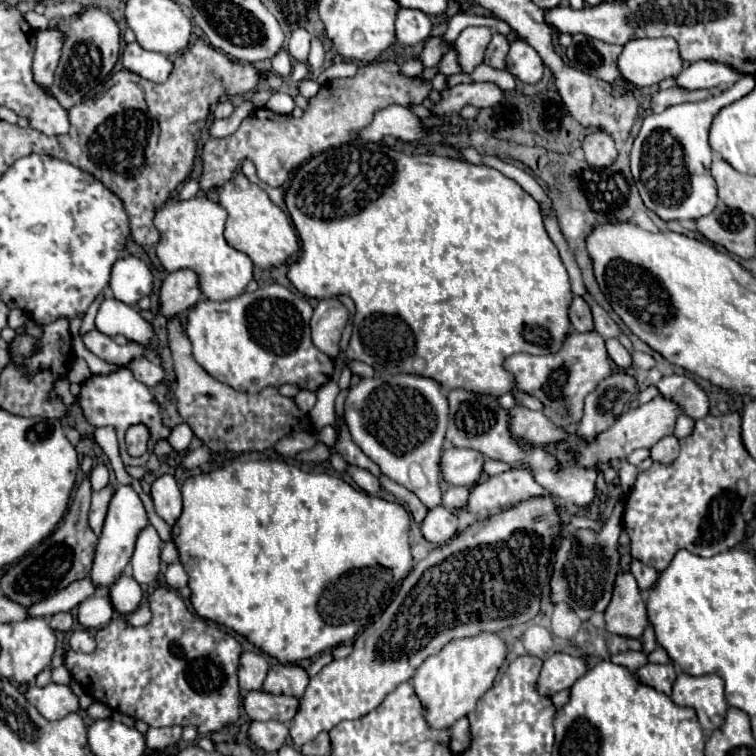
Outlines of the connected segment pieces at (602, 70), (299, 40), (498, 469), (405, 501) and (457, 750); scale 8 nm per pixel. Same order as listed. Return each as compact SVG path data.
M574 35L570 47L566 49L566 57L570 59L570 65L574 69L610 83L612 79L620 77L620 71L616 67L620 51L622 47L598 39L588 39L586 35Z
M296 29L292 31L290 35L290 41L288 41L288 51L290 55L296 59L296 61L306 61L308 57L308 51L310 51L310 41L312 41L312 35L306 31L306 29Z
M490 459L490 461L486 461L484 463L484 473L486 475L498 475L498 473L504 473L504 471L508 471L510 469L510 465L508 463L502 463L502 461L494 461L494 459Z
M386 477L382 479L382 485L396 497L396 501L400 501L402 505L406 505L406 509L410 511L410 515L414 517L416 523L422 523L422 521L424 521L428 509L424 507L424 503L422 503L414 493L410 493L410 491L404 489L402 485L398 485L398 483L394 483L394 481L386 479Z
M462 717L452 725L450 749L454 755L462 755L466 751L468 743L470 743L470 723L468 723L468 717Z

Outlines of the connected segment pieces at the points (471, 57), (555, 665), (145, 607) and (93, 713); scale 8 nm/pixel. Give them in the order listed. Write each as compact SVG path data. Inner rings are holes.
M466 27L460 33L460 37L454 41L454 49L458 53L458 63L462 67L462 73L470 75L474 67L482 63L490 37L492 31L488 27Z
M554 653L544 661L538 679L538 691L542 695L552 697L562 689L570 689L576 683L576 679L580 679L586 671L588 671L586 659L572 657L566 653Z
M144 599L144 601L142 601L142 605L140 605L134 613L130 613L130 615L126 617L126 621L128 621L130 625L146 625L146 623L150 621L150 617L152 617L150 601L148 601L148 599Z
M92 703L88 709L86 709L88 717L92 719L108 719L112 715L112 711L108 707L104 707L102 703Z

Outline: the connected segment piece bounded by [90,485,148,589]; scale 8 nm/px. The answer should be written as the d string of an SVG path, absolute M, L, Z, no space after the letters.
M118 485L114 489L114 495L112 495L110 505L108 505L108 515L106 515L104 529L102 529L102 535L100 535L100 541L98 541L98 547L96 547L94 565L92 565L92 571L90 571L90 579L96 583L96 587L108 589L122 576L124 567L130 563L130 557L134 553L136 535L146 525L148 525L148 517L146 517L146 509L140 501L140 495L130 485Z

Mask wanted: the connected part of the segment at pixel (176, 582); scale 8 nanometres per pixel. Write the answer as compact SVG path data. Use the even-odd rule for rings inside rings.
M180 563L168 565L168 569L166 569L166 573L164 573L164 579L166 579L166 583L168 583L172 589L176 589L176 591L180 591L182 587L188 585L188 573L184 571L184 567L182 567Z

